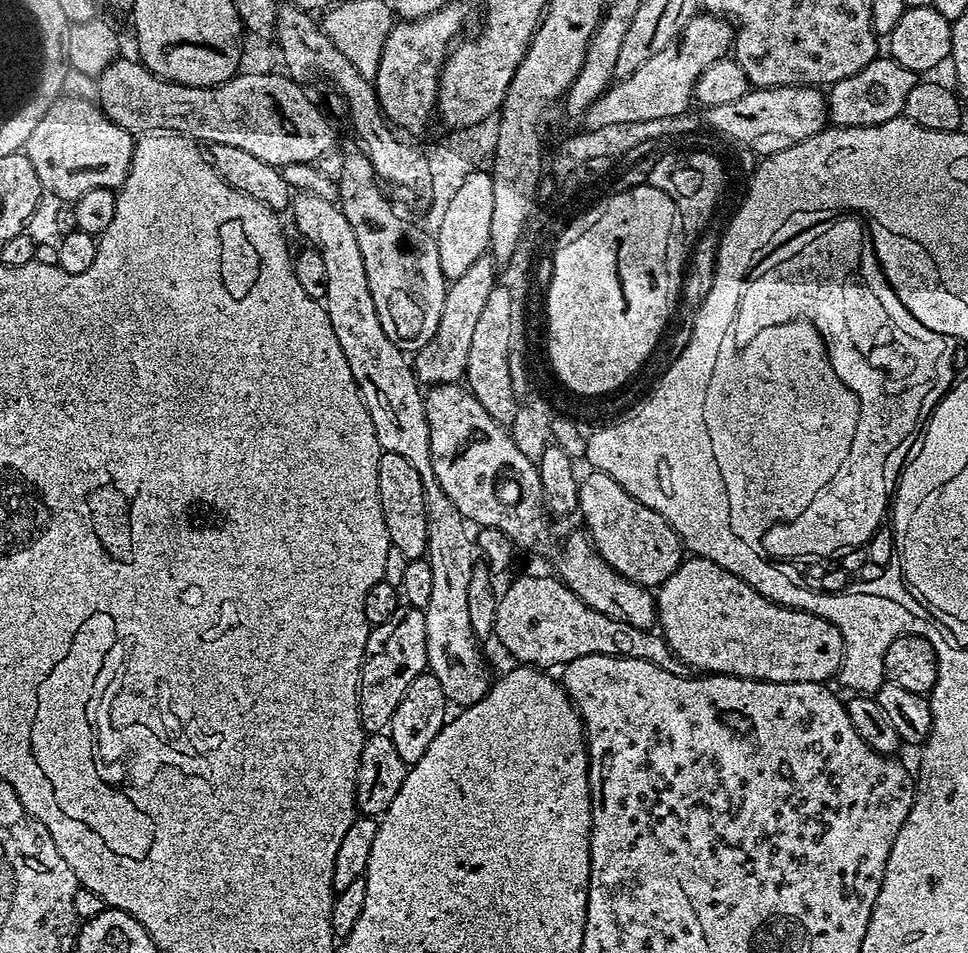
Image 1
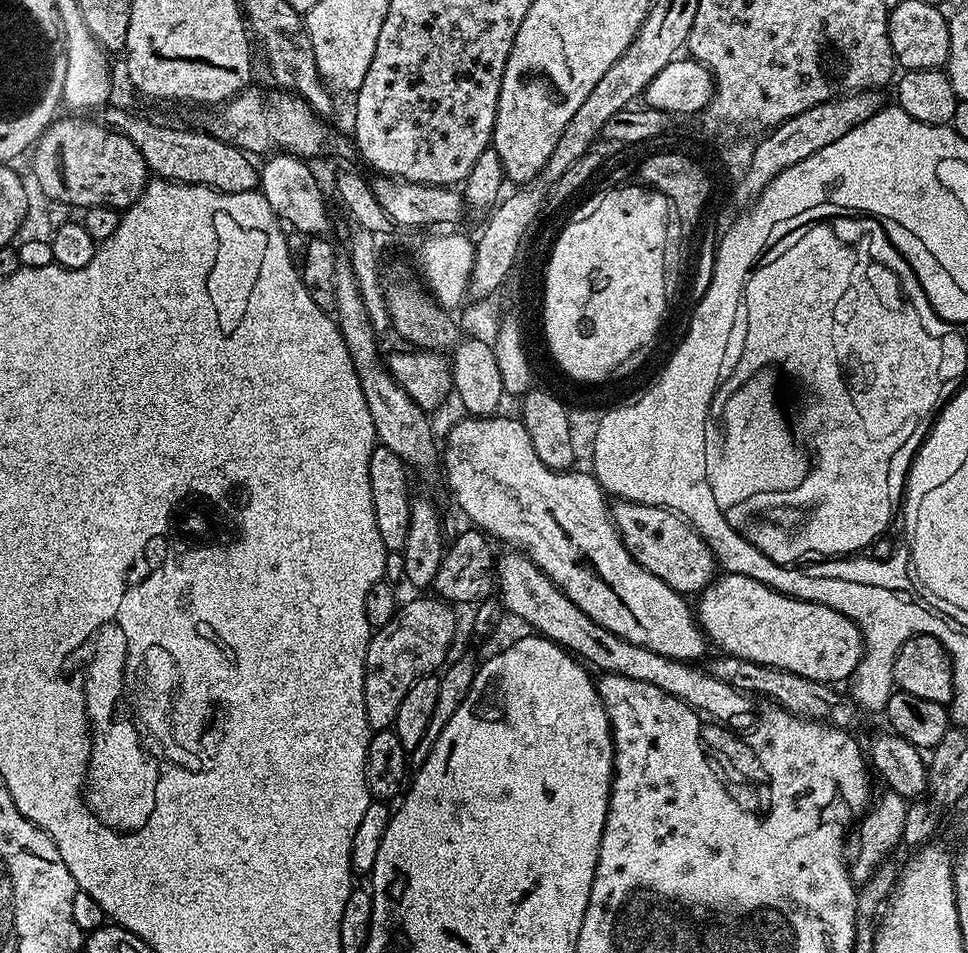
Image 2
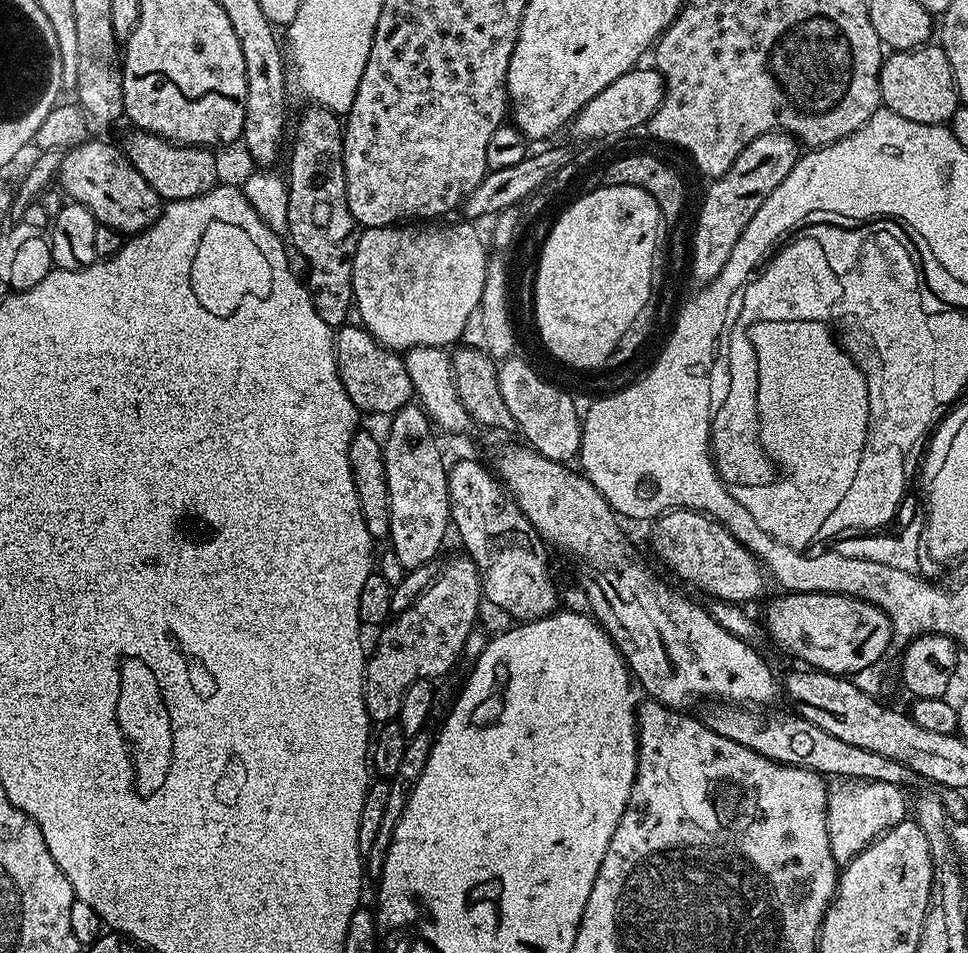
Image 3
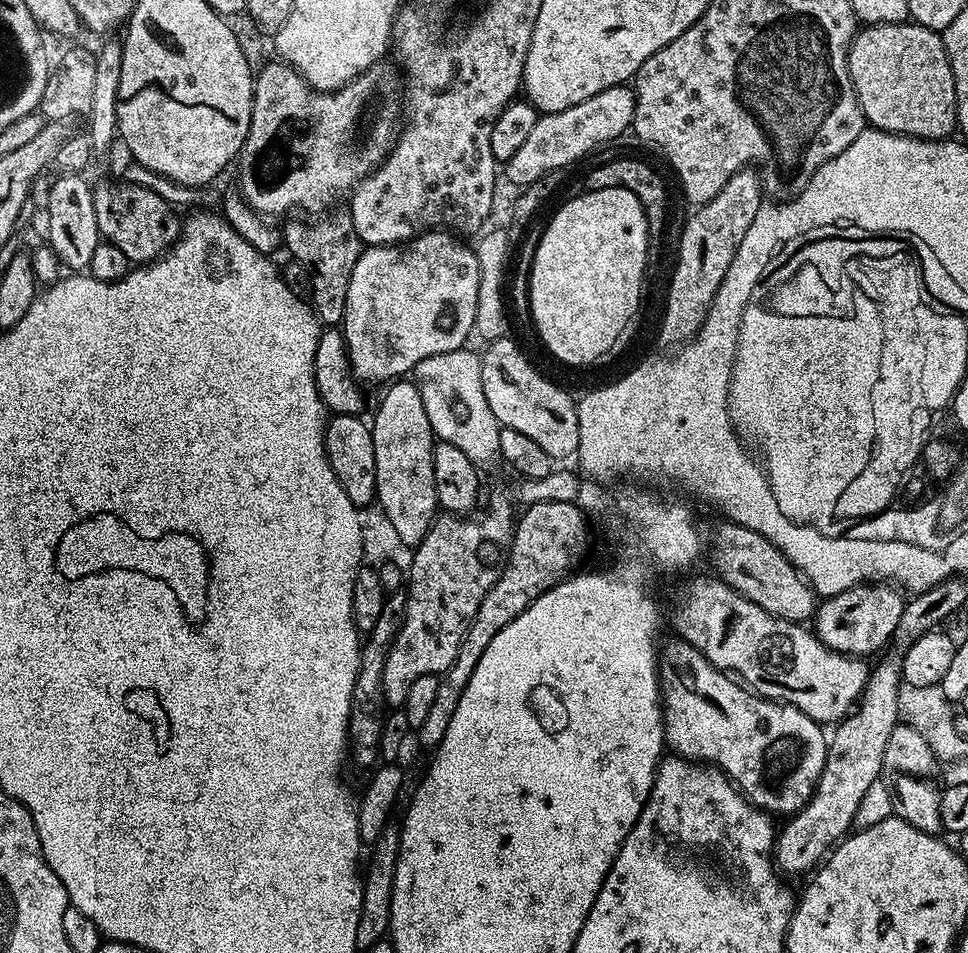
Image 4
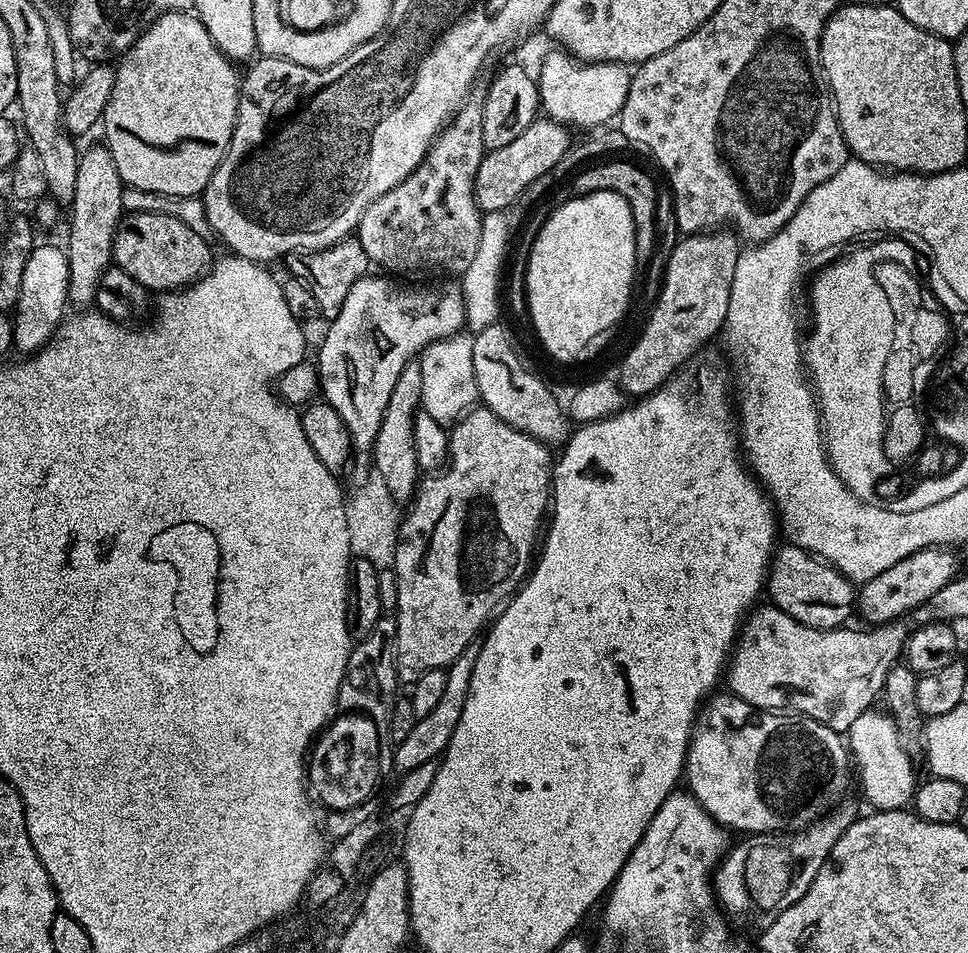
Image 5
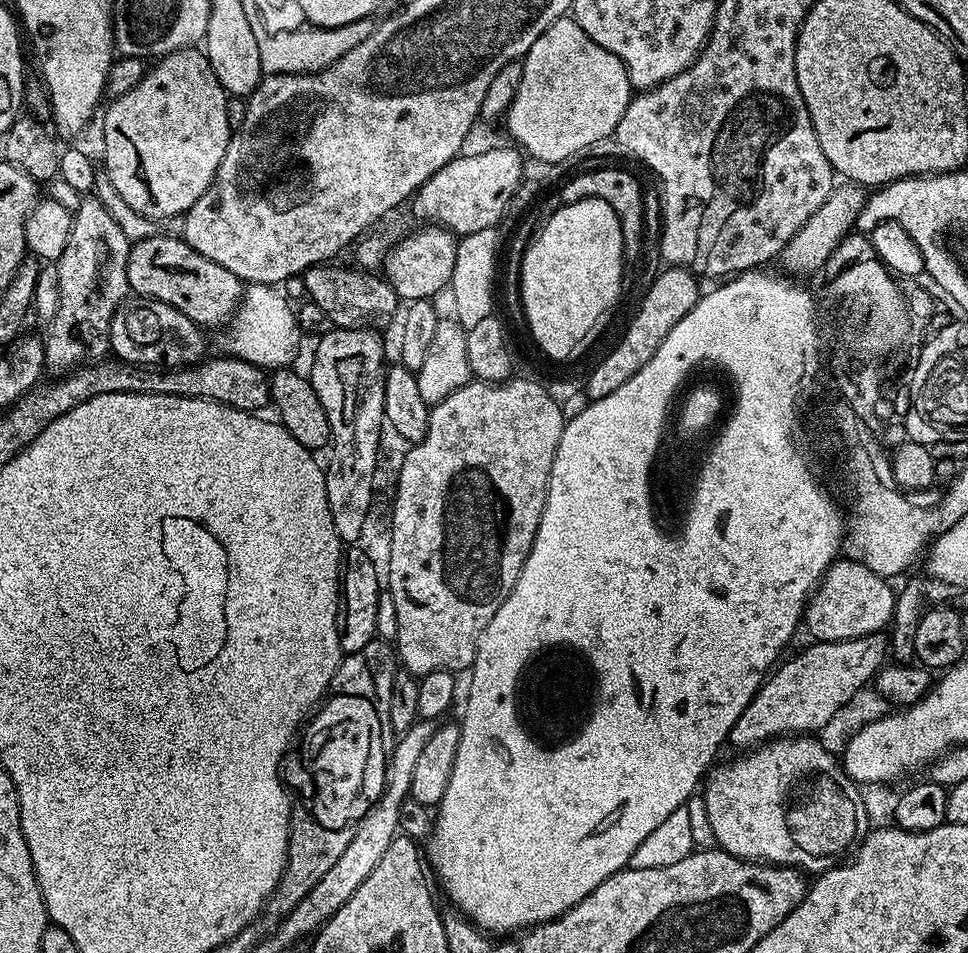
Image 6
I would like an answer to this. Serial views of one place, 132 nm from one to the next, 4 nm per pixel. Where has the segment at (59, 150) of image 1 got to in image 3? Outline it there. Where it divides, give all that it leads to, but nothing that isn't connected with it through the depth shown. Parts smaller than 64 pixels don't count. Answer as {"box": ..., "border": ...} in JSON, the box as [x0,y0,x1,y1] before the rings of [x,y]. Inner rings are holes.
{"box":[58,138,162,234],"border":[[[93,138],[85,139],[83,143],[75,147],[67,149],[63,153],[60,170],[58,173],[58,184],[67,195],[71,197],[75,203],[86,206],[96,216],[99,223],[110,226],[114,230],[125,234],[135,234],[145,232],[147,228],[154,223],[160,216],[162,207],[162,199],[159,194],[138,174],[138,170],[129,162],[125,153],[115,148],[112,144],[107,144],[104,140],[92,140]]]}

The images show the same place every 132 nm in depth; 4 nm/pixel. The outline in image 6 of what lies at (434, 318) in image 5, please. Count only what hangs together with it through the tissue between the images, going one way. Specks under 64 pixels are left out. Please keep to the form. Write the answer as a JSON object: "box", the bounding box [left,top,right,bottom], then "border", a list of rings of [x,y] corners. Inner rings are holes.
{"box":[310,326,386,544],"border":[[[361,326],[358,328],[337,328],[333,327],[332,331],[326,333],[325,336],[319,337],[315,341],[316,353],[312,356],[312,372],[310,371],[310,379],[314,390],[318,394],[318,398],[322,402],[322,406],[326,410],[326,418],[330,418],[330,430],[332,431],[332,443],[330,445],[330,453],[332,452],[332,461],[326,464],[324,468],[324,477],[326,478],[326,502],[330,502],[330,514],[334,518],[335,532],[339,534],[341,543],[354,544],[357,543],[362,531],[362,525],[368,517],[373,515],[372,510],[372,491],[376,488],[376,463],[379,462],[381,456],[380,448],[380,424],[384,420],[384,374],[386,371],[386,363],[384,364],[384,344],[380,341],[380,336],[376,332],[371,332],[371,327]]]}

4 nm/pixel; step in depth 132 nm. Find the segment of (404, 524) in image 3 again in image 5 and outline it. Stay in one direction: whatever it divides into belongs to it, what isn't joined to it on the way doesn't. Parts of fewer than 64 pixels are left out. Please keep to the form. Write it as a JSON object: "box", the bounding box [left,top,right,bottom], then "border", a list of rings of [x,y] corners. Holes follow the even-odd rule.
{"box":[372,359,421,502],"border":[[[414,359],[406,362],[394,384],[390,403],[383,412],[382,426],[379,427],[378,438],[372,451],[374,470],[382,475],[388,490],[398,502],[409,501],[415,495],[420,480],[417,454],[414,450],[413,418],[420,404],[421,392],[421,364],[419,359]]]}

